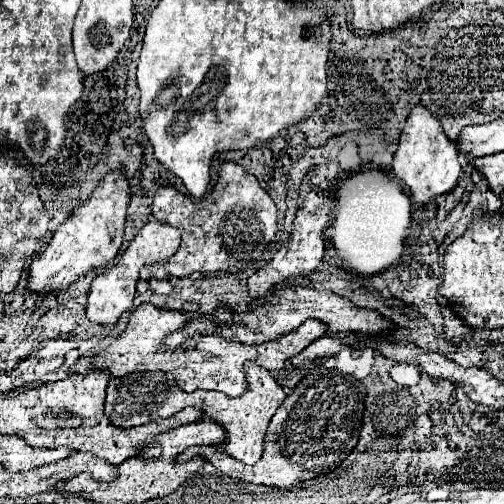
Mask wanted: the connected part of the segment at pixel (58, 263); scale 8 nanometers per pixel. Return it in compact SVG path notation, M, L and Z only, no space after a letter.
M125 168L107 172L105 178L101 178L99 186L87 198L87 202L73 210L73 214L51 234L51 240L45 246L45 250L33 258L29 272L31 274L29 290L35 290L39 294L55 292L75 282L87 270L107 266L121 248L129 200L131 190L129 180L125 176Z

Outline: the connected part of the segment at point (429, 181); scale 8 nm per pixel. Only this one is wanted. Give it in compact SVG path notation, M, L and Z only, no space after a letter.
M417 104L411 110L411 116L407 118L407 122L403 126L391 170L399 180L403 180L407 184L413 200L421 202L421 204L429 202L431 198L435 198L439 194L451 192L459 182L459 176L461 176L459 150L457 150L455 142L451 142L445 136L439 118L431 112L427 112L427 108L423 108L421 104Z

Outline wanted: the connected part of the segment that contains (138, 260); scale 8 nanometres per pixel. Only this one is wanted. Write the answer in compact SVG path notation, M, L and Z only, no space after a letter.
M151 220L147 222L139 234L131 240L129 248L121 254L119 262L113 264L111 268L99 272L95 280L91 282L89 288L89 302L87 302L87 318L95 324L115 324L119 316L133 306L133 296L135 296L135 284L139 280L139 270L145 264L151 264L155 260L167 260L171 258L181 244L181 232L169 224Z

